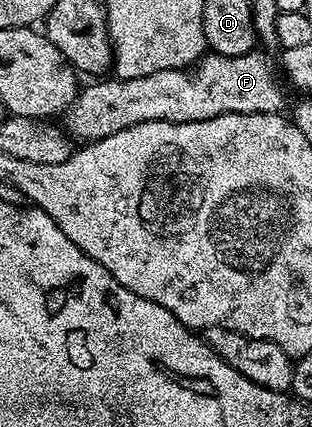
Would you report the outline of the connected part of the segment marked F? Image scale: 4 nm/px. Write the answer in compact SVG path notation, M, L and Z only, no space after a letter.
M209 52L183 70L151 72L138 78L109 77L90 81L93 83L78 93L63 115L64 129L74 139L82 138L82 143L97 142L140 122L198 122L224 114L275 114L282 109L281 90L273 83L273 70L260 52L243 56Z

